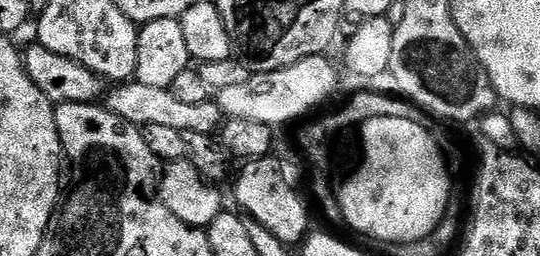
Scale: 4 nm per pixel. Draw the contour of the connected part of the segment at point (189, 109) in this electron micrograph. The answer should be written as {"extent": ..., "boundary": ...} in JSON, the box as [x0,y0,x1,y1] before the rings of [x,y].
{"extent":[103,80,223,136],"boundary":[[[130,80],[117,85],[104,95],[103,105],[106,110],[115,112],[119,120],[127,120],[127,124],[135,124],[142,128],[173,128],[183,135],[187,133],[203,133],[210,136],[218,133],[223,122],[223,115],[216,101],[210,100],[203,104],[182,104],[172,92],[172,89],[150,88],[136,80]]]}

